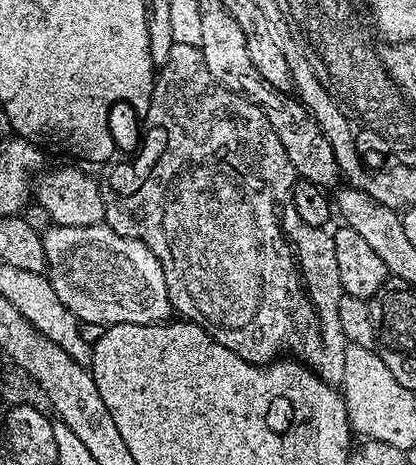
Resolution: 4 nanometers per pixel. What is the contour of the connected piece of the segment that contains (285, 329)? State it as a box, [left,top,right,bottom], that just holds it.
[98,42,348,384]

